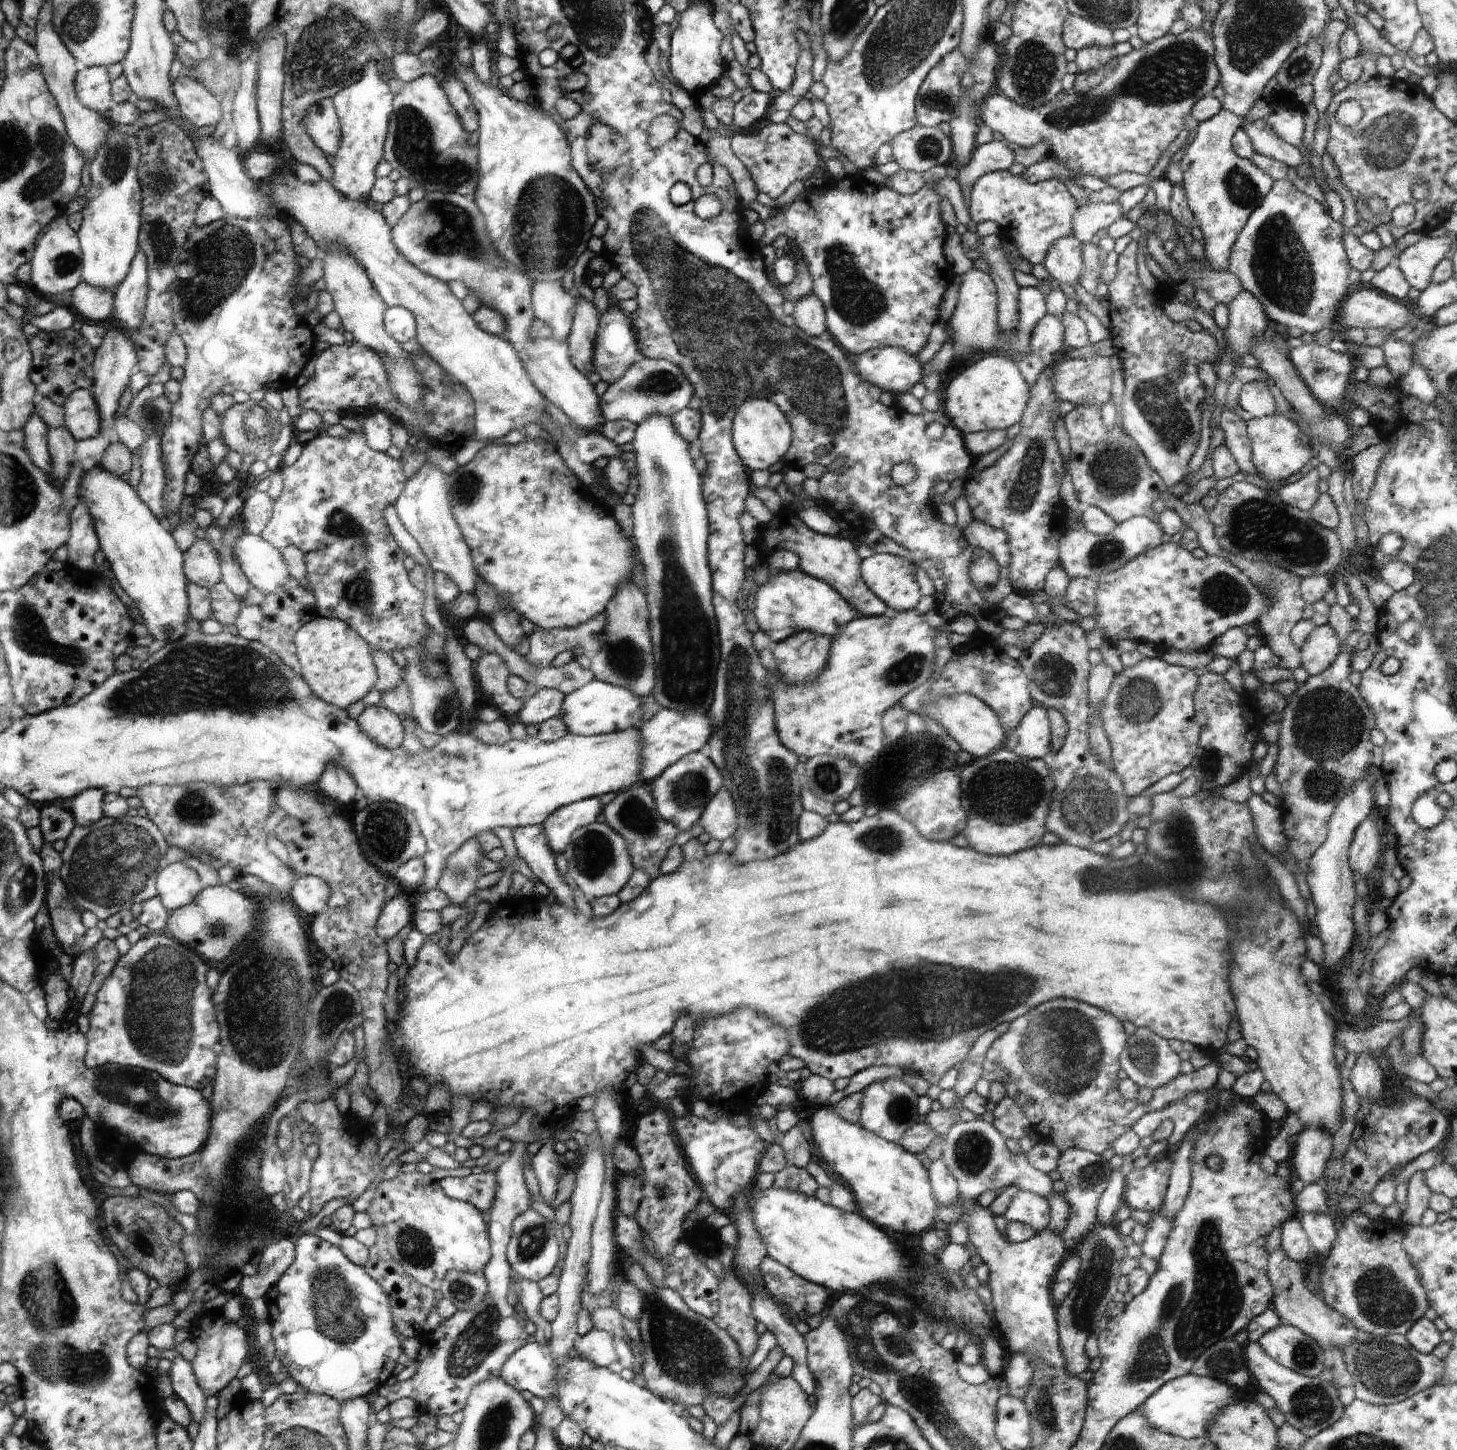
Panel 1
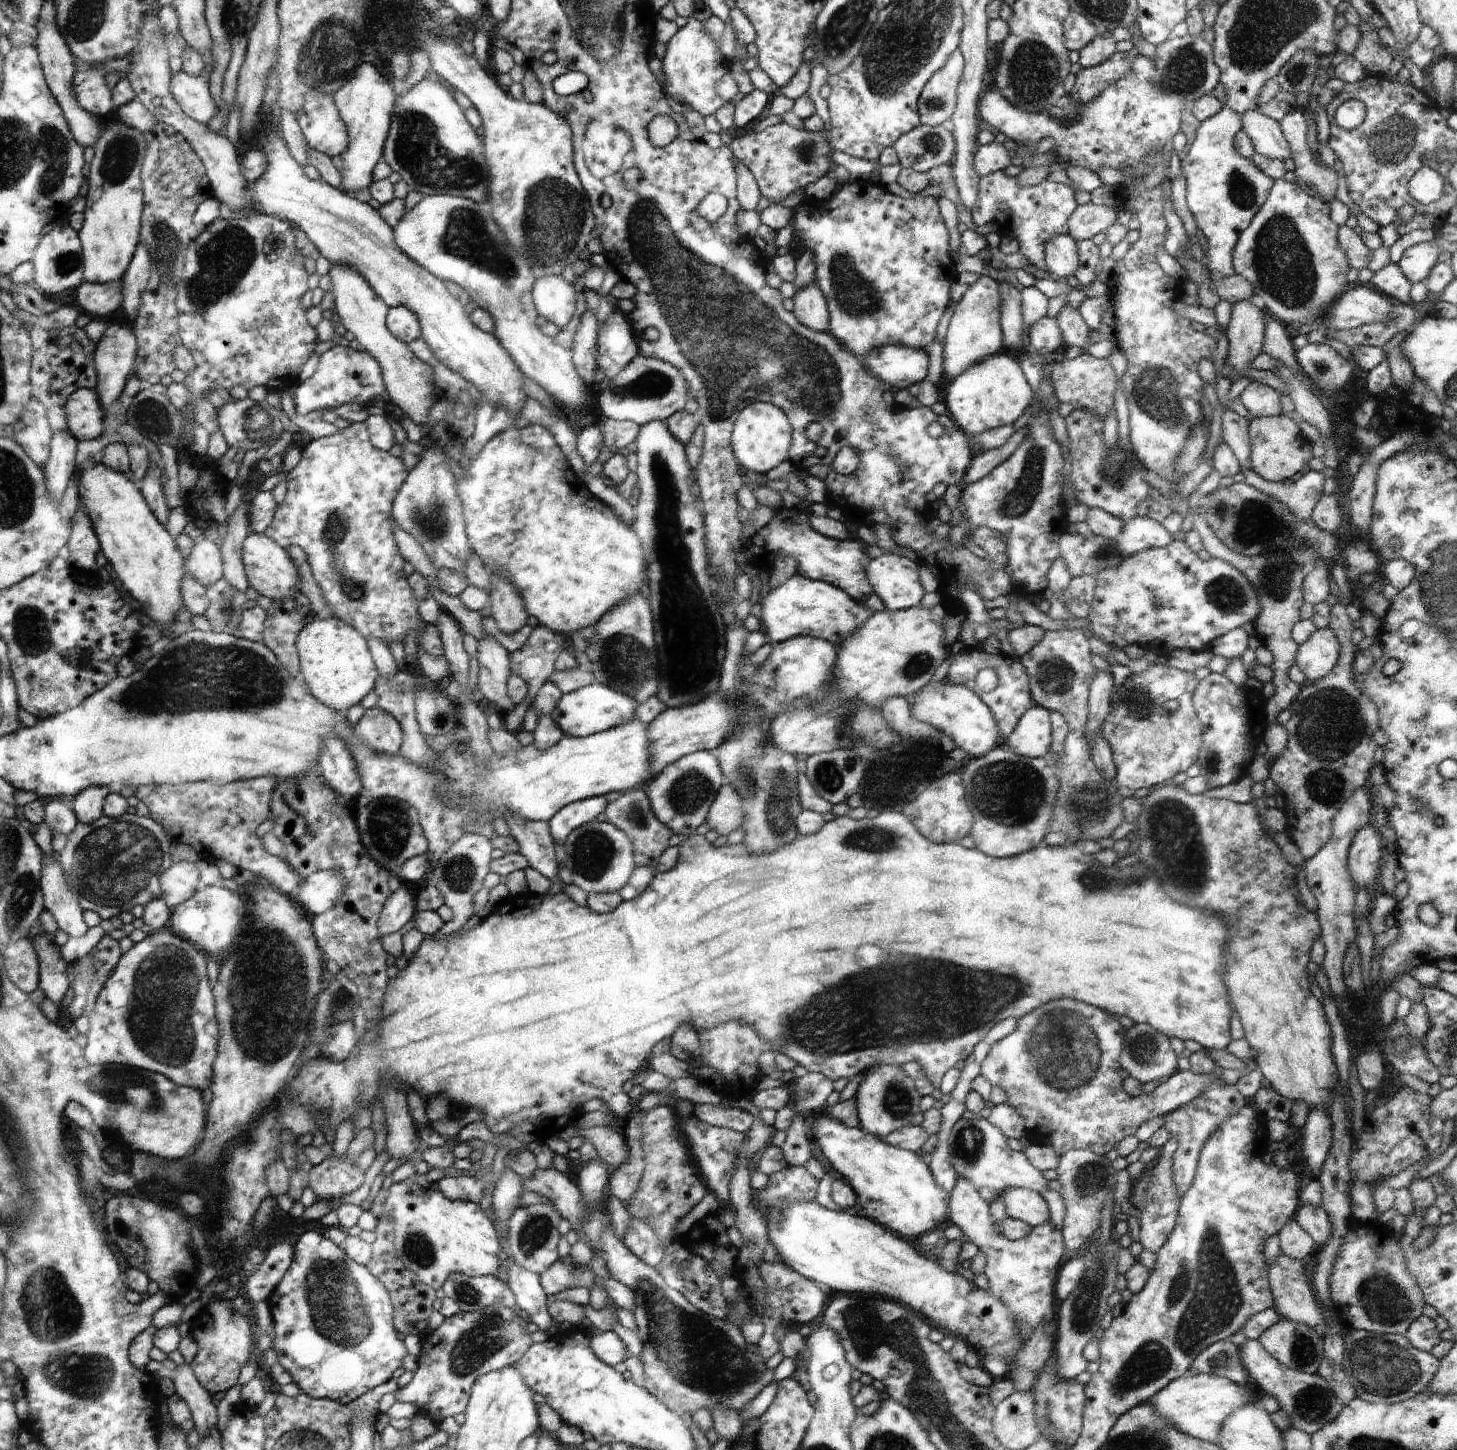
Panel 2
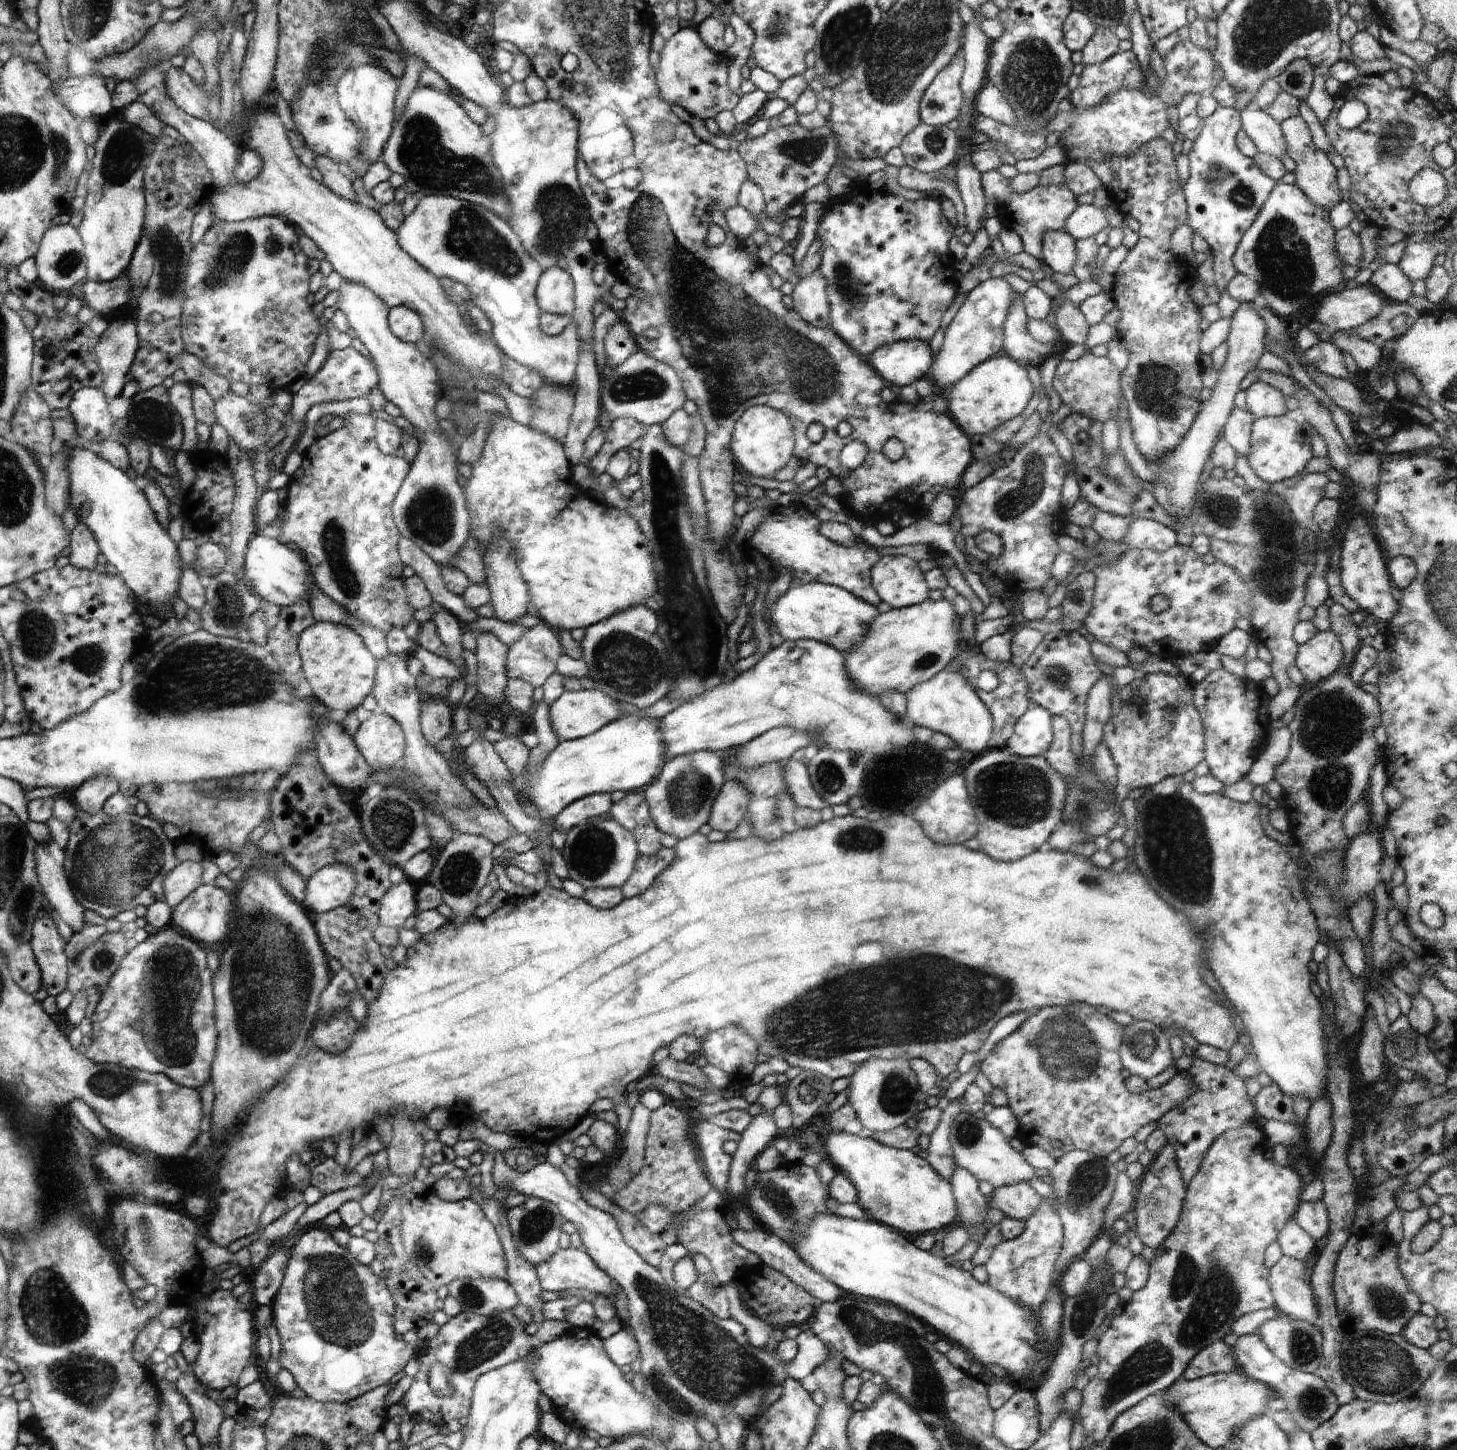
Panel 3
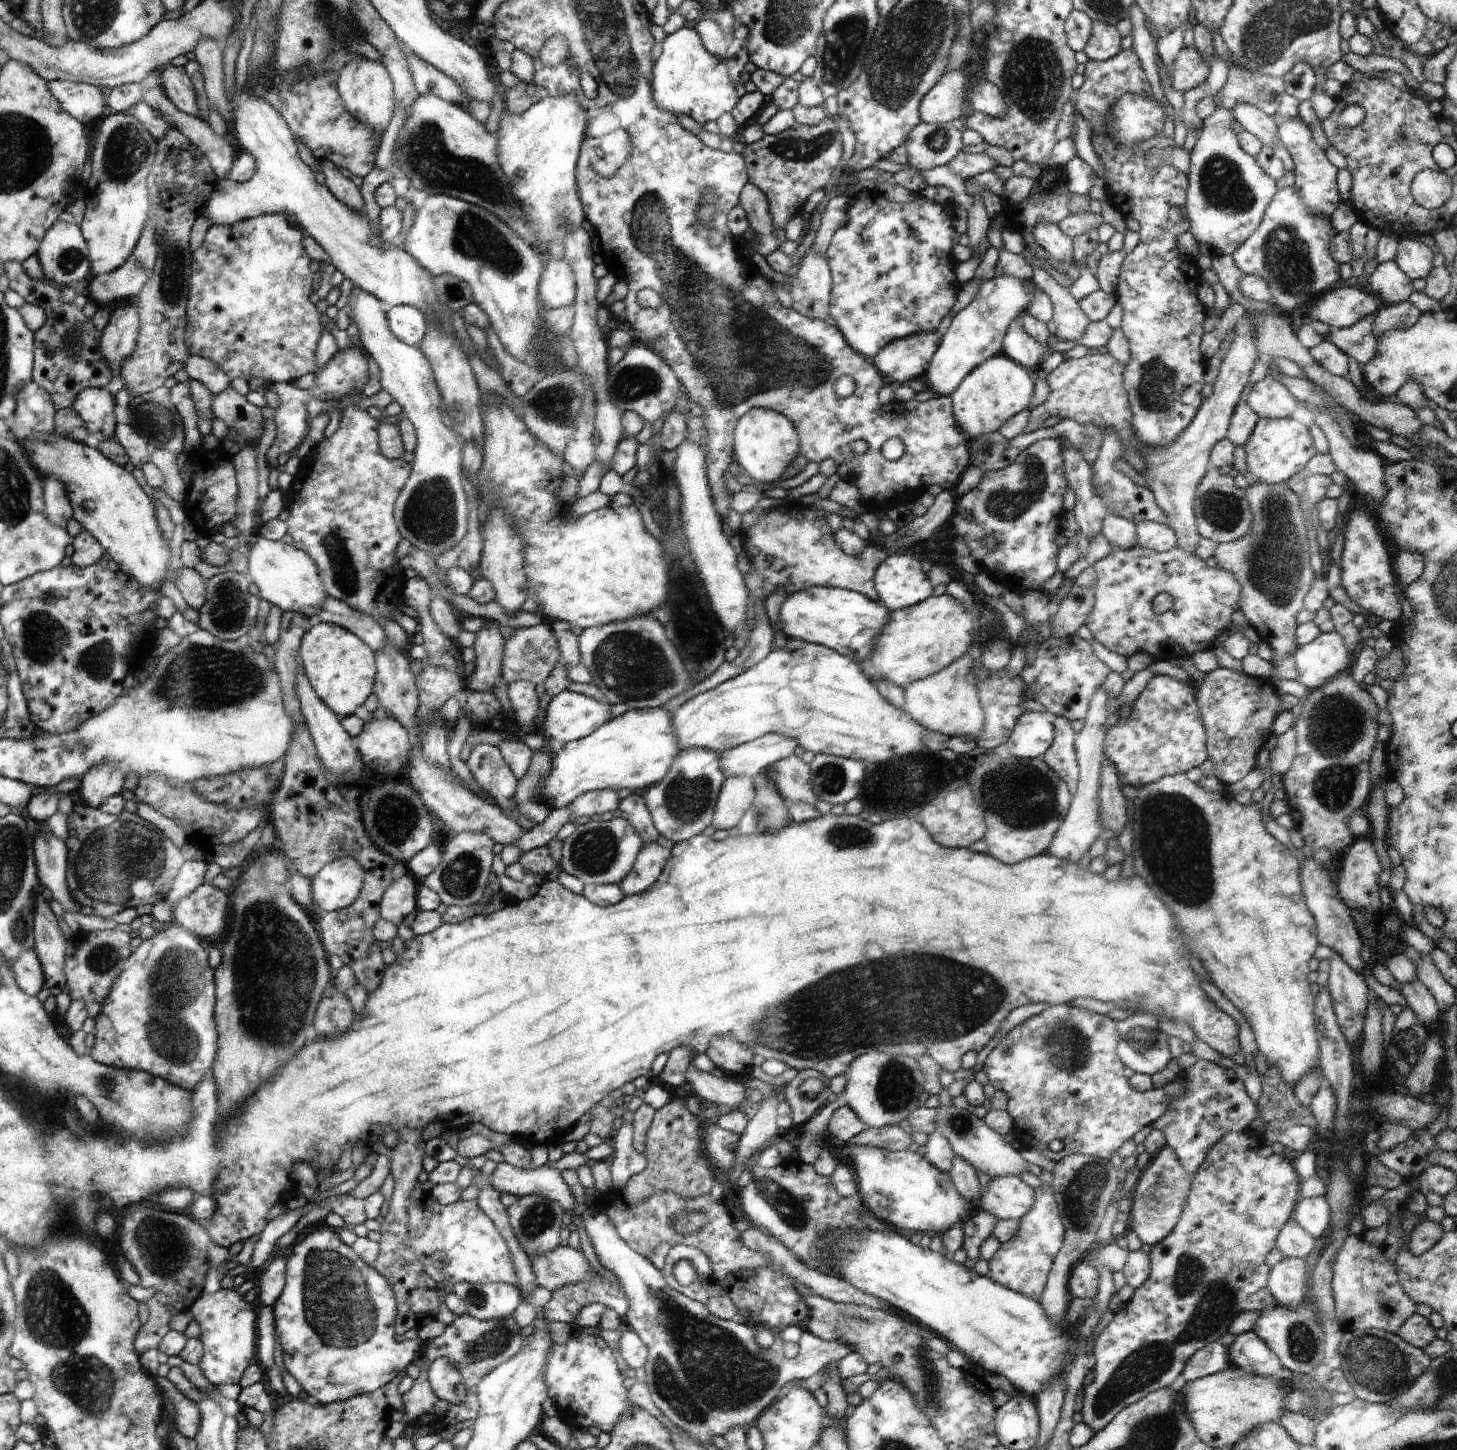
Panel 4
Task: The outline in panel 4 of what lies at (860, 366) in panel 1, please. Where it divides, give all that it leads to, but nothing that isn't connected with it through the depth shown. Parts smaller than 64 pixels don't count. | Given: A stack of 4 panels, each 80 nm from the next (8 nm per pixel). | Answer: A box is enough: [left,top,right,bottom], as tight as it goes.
[872,332,940,385]

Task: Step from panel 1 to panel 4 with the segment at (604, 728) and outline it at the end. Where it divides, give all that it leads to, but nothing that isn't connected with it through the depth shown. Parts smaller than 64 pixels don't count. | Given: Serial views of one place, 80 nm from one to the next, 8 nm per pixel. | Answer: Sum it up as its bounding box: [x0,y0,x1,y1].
[539,691,611,744]

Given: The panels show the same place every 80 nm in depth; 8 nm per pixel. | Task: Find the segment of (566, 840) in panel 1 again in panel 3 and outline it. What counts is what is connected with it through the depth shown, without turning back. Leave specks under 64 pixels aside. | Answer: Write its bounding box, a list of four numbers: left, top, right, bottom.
[556,794,613,830]

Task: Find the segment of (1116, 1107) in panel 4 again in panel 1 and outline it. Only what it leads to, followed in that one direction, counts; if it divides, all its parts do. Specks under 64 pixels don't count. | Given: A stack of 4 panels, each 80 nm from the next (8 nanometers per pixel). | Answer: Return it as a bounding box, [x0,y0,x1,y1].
[982,1000,1220,1155]

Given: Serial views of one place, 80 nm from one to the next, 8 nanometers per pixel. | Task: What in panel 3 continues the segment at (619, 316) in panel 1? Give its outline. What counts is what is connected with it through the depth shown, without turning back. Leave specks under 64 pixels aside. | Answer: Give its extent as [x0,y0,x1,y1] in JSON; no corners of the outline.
[604,322,639,368]

